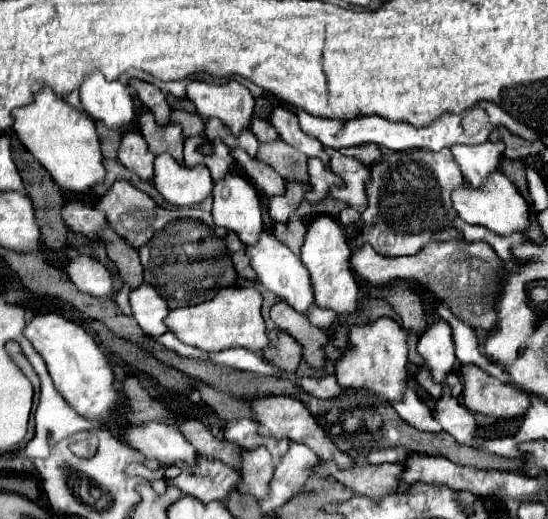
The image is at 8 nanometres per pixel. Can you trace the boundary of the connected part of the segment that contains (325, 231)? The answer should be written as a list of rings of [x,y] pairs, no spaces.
[[[318,216],[308,228],[304,244],[302,244],[302,262],[310,272],[316,306],[330,308],[340,316],[356,314],[356,306],[358,306],[358,284],[350,266],[352,238],[356,238],[356,234],[358,230],[342,228],[330,216]]]

